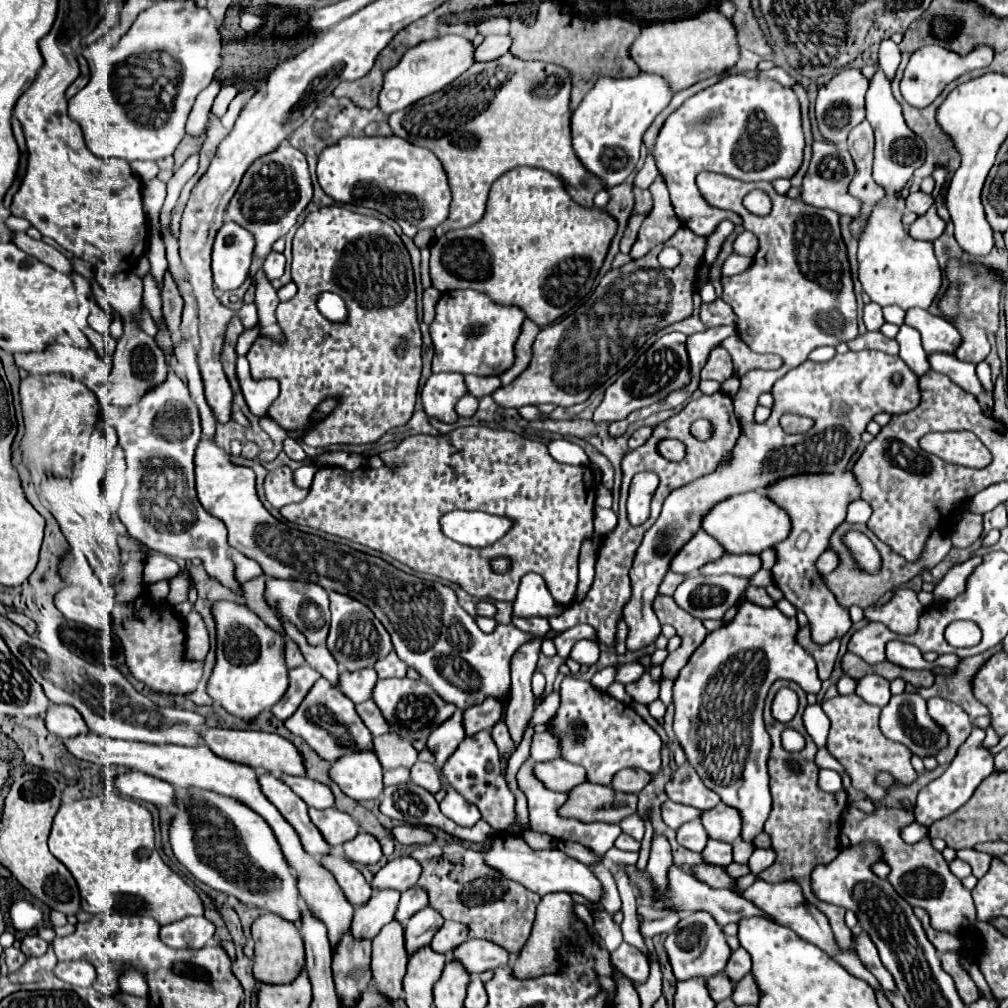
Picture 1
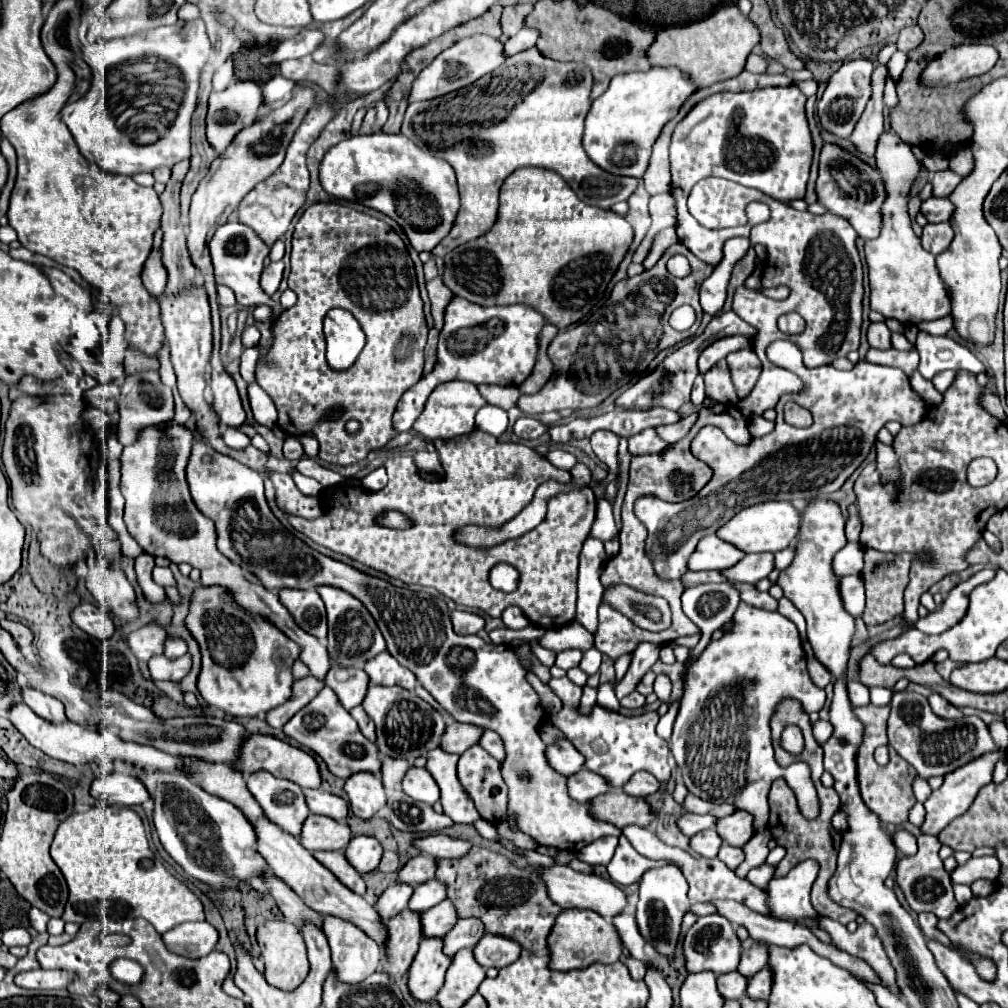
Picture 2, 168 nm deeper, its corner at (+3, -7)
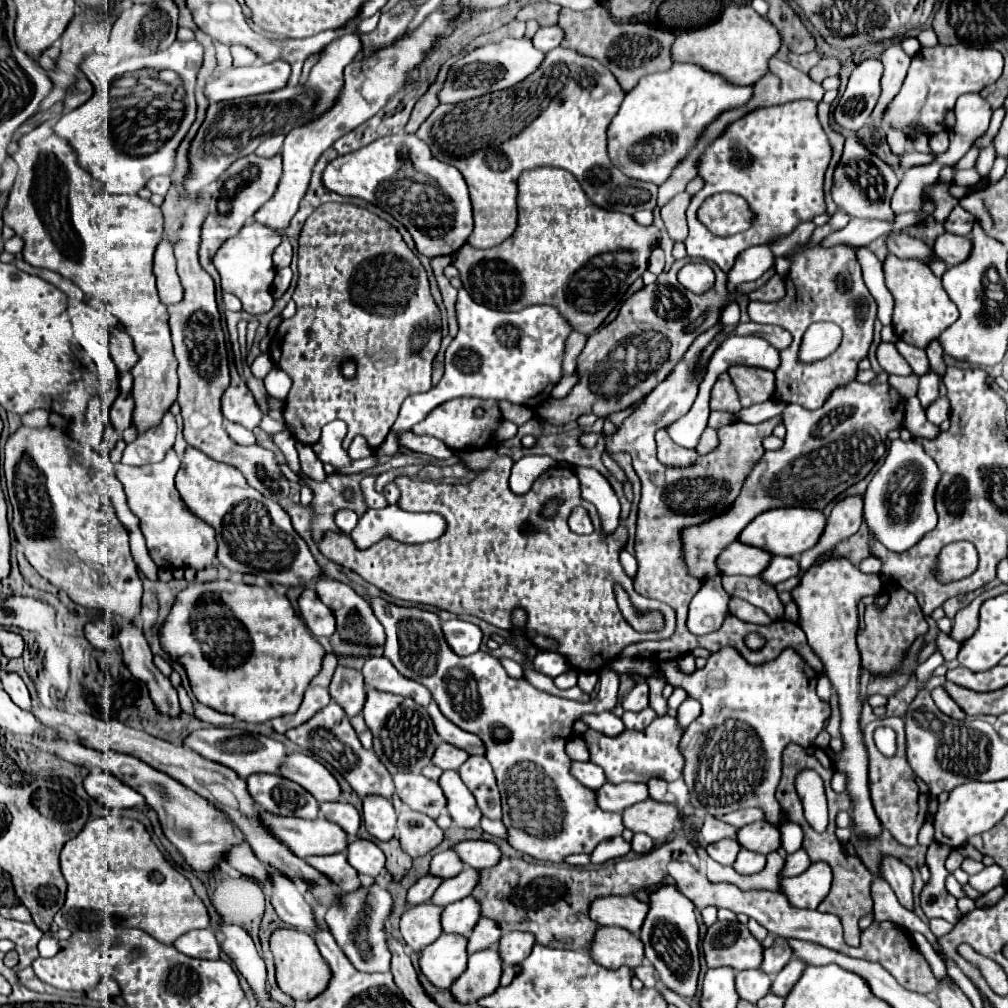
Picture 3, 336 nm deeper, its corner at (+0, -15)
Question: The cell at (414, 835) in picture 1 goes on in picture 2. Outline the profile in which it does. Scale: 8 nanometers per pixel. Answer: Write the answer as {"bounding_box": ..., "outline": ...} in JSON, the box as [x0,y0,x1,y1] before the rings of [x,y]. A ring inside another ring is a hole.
{"bounding_box":[412,835,470,859],"outline":[[[426,835],[426,837],[418,837],[412,841],[412,845],[426,855],[432,855],[434,859],[440,857],[460,857],[464,855],[464,851],[470,849],[470,843],[460,841],[460,839],[452,839],[448,835]]]}

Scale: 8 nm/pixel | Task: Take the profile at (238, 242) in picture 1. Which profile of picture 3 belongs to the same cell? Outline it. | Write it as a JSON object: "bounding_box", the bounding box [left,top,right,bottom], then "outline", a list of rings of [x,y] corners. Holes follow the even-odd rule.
{"bounding_box":[212,221,285,315],"outline":[[[251,221],[243,227],[243,231],[239,231],[239,235],[227,239],[227,243],[221,247],[221,251],[212,261],[221,275],[223,291],[239,297],[243,303],[243,311],[251,315],[267,313],[273,307],[271,285],[275,279],[275,267],[273,267],[271,255],[283,239],[285,239],[283,229],[273,229],[273,227],[265,227],[261,223]]]}

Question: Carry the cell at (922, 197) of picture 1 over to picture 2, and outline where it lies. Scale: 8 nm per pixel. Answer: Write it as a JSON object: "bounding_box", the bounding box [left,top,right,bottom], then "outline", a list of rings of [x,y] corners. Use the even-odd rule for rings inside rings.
{"bounding_box":[920,197,952,223],"outline":[[[930,197],[930,199],[922,201],[920,213],[928,219],[928,223],[944,223],[952,217],[952,203],[948,199]]]}

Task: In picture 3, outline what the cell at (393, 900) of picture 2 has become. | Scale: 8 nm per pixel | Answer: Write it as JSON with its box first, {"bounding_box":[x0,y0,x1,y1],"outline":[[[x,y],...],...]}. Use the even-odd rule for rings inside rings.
{"bounding_box":[407,875,443,905],"outline":[[[425,875],[421,877],[407,893],[407,901],[409,905],[419,905],[419,903],[425,903],[433,897],[433,893],[437,891],[439,883],[443,883],[441,877],[435,877],[435,875]]]}

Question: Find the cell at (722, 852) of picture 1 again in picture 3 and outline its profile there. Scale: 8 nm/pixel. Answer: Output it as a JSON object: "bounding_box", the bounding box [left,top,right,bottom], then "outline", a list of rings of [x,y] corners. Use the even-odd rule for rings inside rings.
{"bounding_box":[733,849,767,875],"outline":[[[741,849],[737,855],[737,861],[733,863],[733,869],[743,873],[743,875],[751,875],[751,873],[759,873],[767,863],[767,857],[761,853],[753,853],[749,849]]]}

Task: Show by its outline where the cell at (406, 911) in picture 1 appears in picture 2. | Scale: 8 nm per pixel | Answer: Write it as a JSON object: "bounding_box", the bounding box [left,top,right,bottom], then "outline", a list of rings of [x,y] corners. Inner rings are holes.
{"bounding_box":[408,879,444,913],"outline":[[[430,879],[428,883],[422,883],[420,887],[414,889],[408,901],[408,909],[414,913],[424,913],[430,907],[438,905],[440,901],[444,901],[444,885],[436,883],[436,879]]]}

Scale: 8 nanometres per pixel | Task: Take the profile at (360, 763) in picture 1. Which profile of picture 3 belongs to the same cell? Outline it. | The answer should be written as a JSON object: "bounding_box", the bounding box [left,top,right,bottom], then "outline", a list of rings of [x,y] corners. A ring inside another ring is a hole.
{"bounding_box":[363,797,397,841],"outline":[[[363,797],[363,821],[367,831],[379,839],[379,841],[389,841],[395,837],[395,823],[397,815],[389,799],[383,797]]]}

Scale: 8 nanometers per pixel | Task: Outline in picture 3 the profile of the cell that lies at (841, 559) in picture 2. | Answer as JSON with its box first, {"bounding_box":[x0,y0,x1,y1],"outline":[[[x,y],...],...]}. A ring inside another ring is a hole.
{"bounding_box":[859,557,883,575],"outline":[[[869,557],[869,559],[861,561],[861,565],[859,565],[859,569],[863,573],[875,573],[875,575],[881,575],[881,567],[883,567],[883,561],[877,557]]]}

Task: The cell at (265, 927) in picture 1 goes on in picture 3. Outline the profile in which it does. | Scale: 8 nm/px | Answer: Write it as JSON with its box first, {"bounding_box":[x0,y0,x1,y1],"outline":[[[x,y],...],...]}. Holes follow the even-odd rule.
{"bounding_box":[271,929,331,1001],"outline":[[[277,929],[271,935],[271,951],[277,967],[277,983],[283,993],[291,995],[295,1001],[309,1001],[321,995],[331,979],[331,969],[327,961],[321,957],[317,943],[311,935],[299,929]]]}

